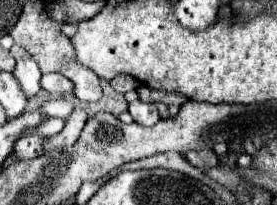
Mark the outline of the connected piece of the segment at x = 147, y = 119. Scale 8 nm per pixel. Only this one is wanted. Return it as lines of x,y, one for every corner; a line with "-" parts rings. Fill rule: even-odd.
142,100
132,102
130,108
128,108
128,112
132,114
134,122
138,122
142,126
154,126
160,120
156,106
154,104
148,104
148,102
142,102

